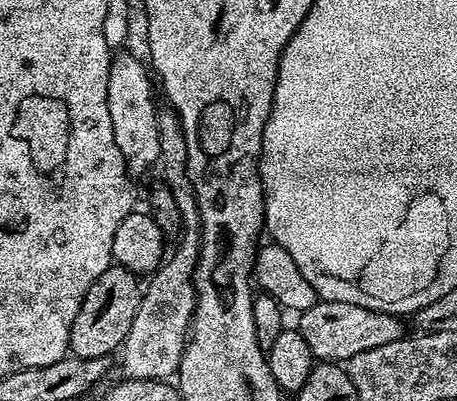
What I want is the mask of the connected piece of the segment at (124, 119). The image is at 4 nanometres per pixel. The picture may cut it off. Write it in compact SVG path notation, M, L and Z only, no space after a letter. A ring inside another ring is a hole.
M119 52L112 57L109 68L109 120L113 120L113 140L125 156L127 173L132 176L147 174L156 169L161 147L157 140L157 90L148 67L131 54Z

